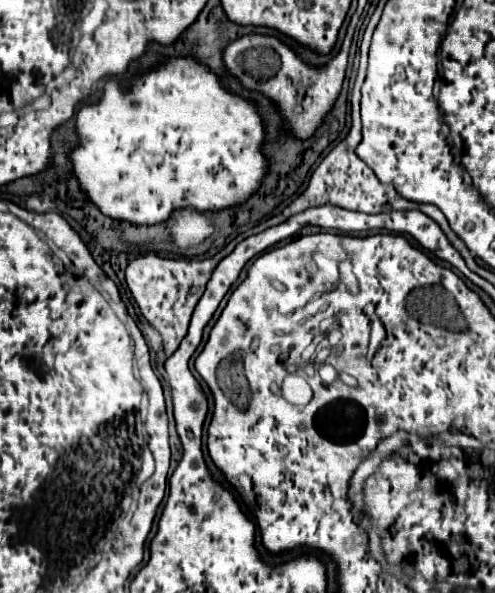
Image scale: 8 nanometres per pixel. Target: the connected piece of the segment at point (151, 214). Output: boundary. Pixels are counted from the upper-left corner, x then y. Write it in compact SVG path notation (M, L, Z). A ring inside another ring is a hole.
M172 58L166 60L164 64L160 64L154 72L150 74L142 74L142 76L132 76L132 90L126 94L120 90L120 84L110 80L104 88L104 96L100 102L96 104L86 104L80 108L78 116L76 116L76 130L80 136L78 148L72 152L72 162L74 162L74 174L80 180L80 186L88 192L90 200L110 218L116 220L126 220L130 224L158 224L162 220L168 220L168 216L176 210L176 208L186 208L188 204L192 204L194 208L200 208L200 212L216 212L234 204L242 204L244 200L248 200L248 196L252 196L252 192L256 192L256 188L260 186L260 180L266 174L266 156L260 152L260 144L264 138L264 130L260 124L260 116L256 112L256 106L252 102L246 102L244 98L238 98L234 94L230 94L228 90L222 88L220 80L208 72L200 62L192 60L192 58Z

